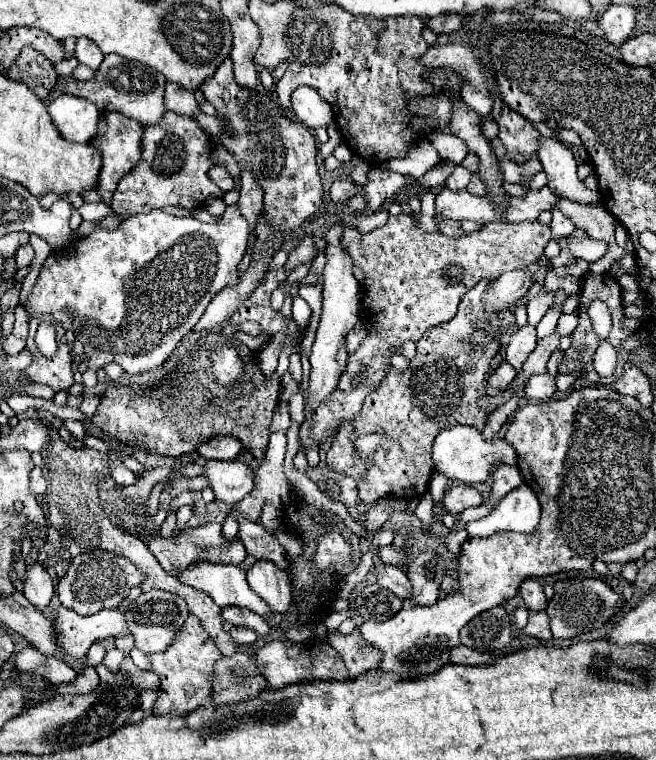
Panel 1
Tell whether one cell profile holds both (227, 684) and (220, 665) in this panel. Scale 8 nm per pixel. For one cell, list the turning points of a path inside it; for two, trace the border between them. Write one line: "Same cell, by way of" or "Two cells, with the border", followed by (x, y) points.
Same cell, by way of (227, 674)

